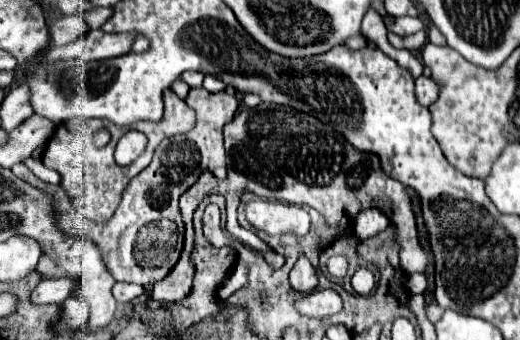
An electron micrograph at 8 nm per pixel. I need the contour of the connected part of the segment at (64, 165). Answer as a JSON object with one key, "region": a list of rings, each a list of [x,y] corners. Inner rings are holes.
{"region":[[[71,119],[55,129],[53,137],[49,139],[49,143],[43,151],[43,157],[41,157],[43,165],[59,172],[61,187],[73,199],[73,205],[77,209],[81,209],[85,213],[85,217],[89,217],[91,221],[97,221],[97,223],[107,221],[113,215],[113,211],[117,209],[117,205],[121,203],[121,195],[123,195],[127,183],[135,177],[135,173],[141,171],[139,161],[135,161],[127,169],[121,169],[113,159],[115,145],[117,145],[119,137],[123,137],[127,131],[131,131],[131,129],[125,129],[125,127],[119,129],[117,125],[111,125],[109,121],[91,119],[91,125],[87,125],[87,121],[83,121],[83,119]],[[99,129],[107,129],[111,133],[111,141],[105,147],[93,145],[93,135]]]}

